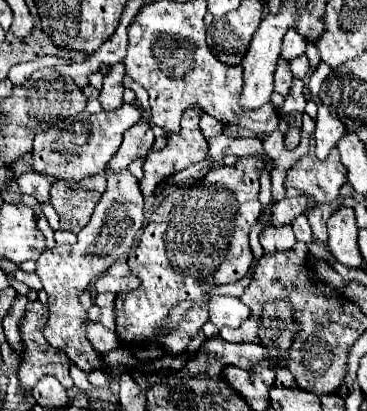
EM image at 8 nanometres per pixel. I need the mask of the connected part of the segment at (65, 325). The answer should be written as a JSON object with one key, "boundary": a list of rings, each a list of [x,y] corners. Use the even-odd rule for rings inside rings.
{"boundary":[[[105,170],[107,190],[101,194],[101,200],[95,206],[95,212],[89,224],[77,234],[77,244],[73,246],[55,246],[45,250],[37,260],[37,276],[43,282],[43,290],[49,296],[49,320],[45,324],[45,338],[51,346],[61,348],[69,360],[85,372],[91,372],[101,366],[101,354],[93,350],[85,336],[85,318],[87,312],[79,302],[79,294],[101,276],[113,262],[125,258],[143,228],[143,194],[139,190],[139,180],[129,172],[111,172]]]}

